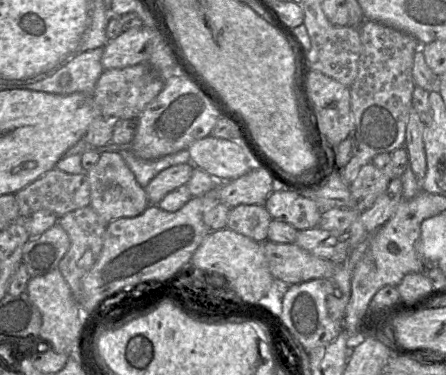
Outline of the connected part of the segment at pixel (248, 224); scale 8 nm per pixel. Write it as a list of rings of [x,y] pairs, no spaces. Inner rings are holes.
[[[243,204],[231,208],[227,228],[256,242],[264,242],[268,240],[271,221],[272,217],[263,204]]]

